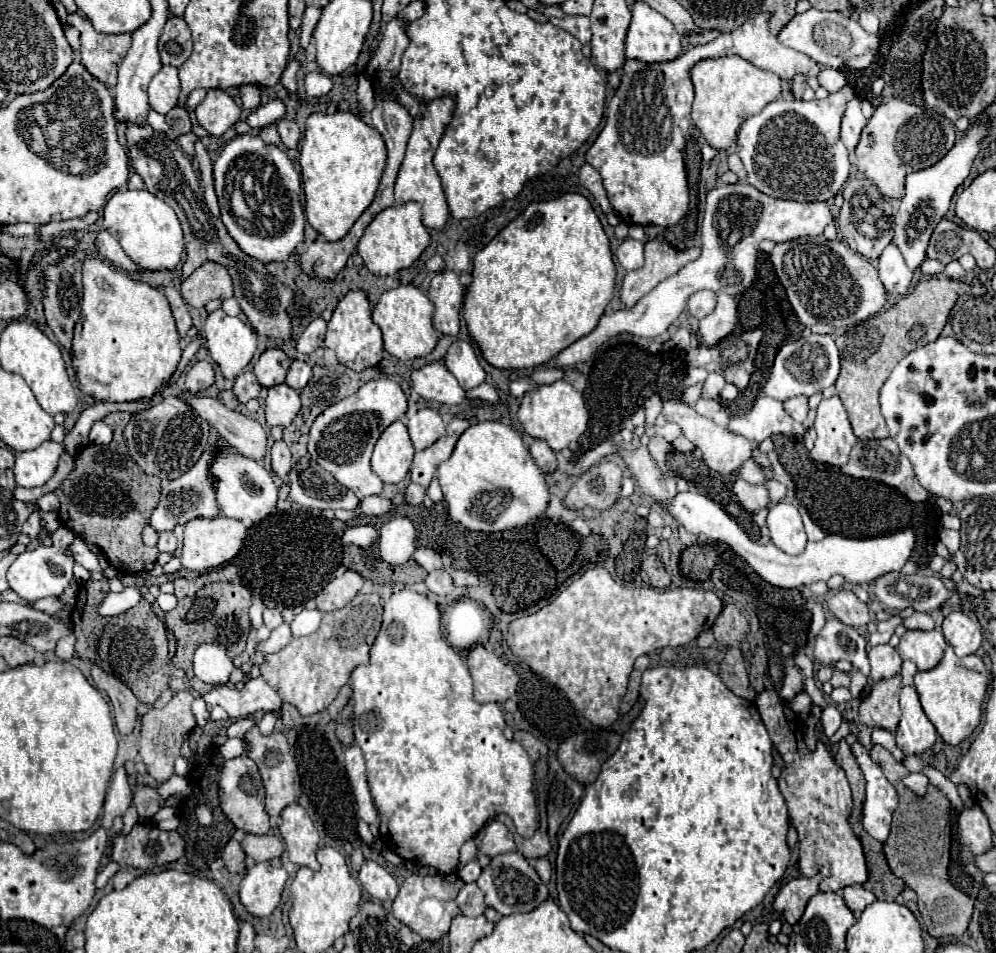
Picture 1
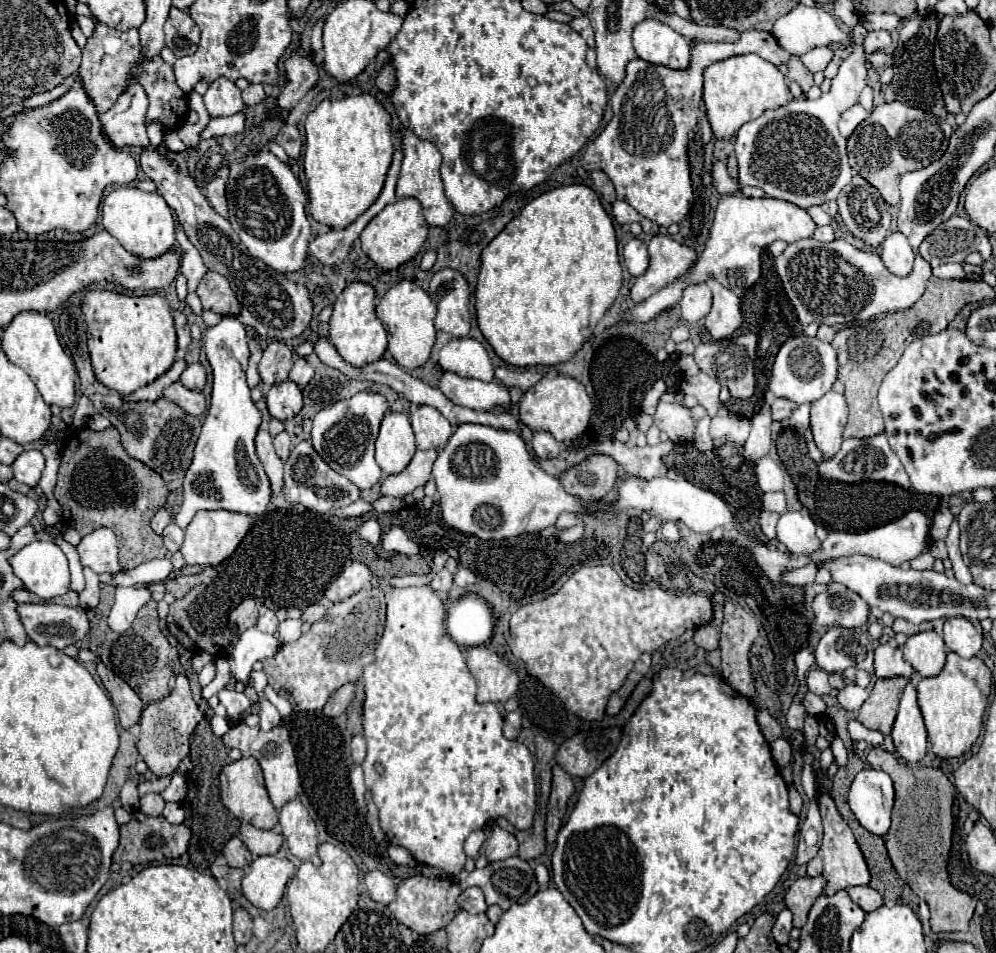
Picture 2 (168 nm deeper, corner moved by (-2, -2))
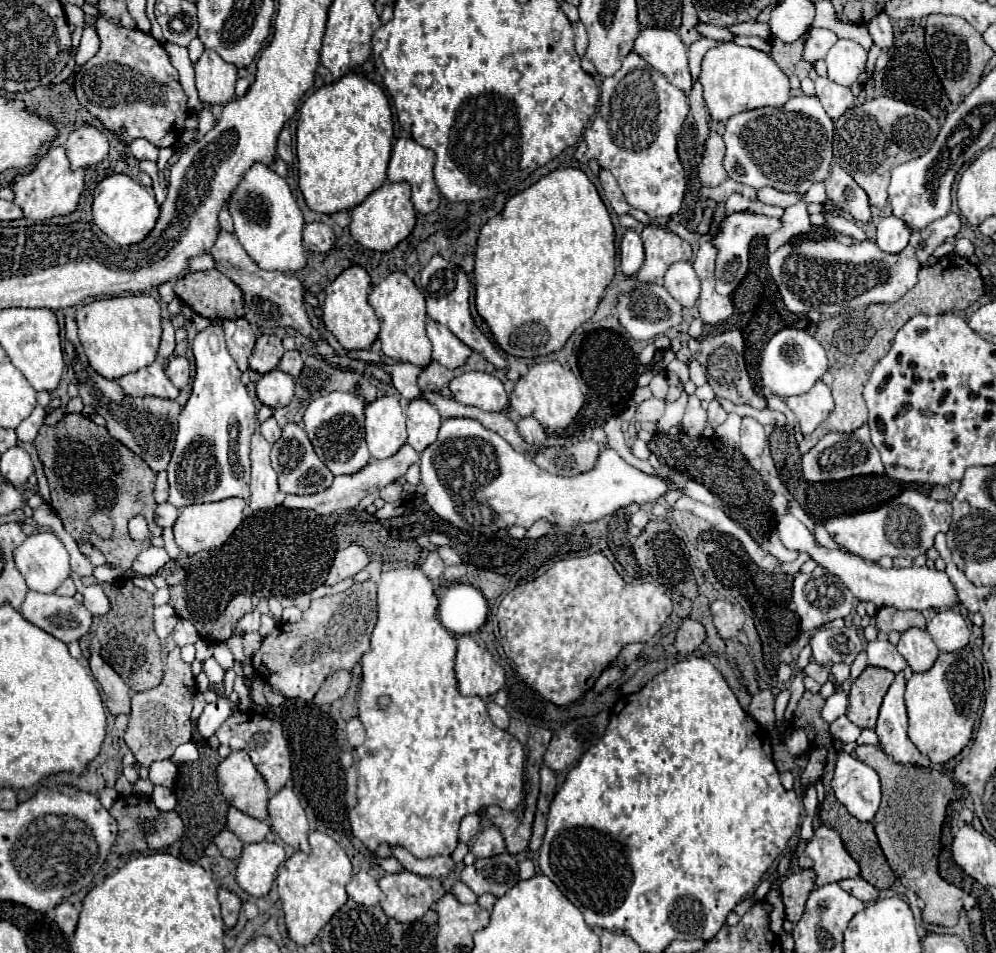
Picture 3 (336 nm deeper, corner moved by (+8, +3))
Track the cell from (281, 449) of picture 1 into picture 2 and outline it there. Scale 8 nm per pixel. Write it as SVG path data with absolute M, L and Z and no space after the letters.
M287 432L277 434L277 436L273 438L273 446L275 446L279 458L281 458L281 460L287 460L287 456L289 456L289 452L291 452L291 440L289 440L289 434L287 434Z

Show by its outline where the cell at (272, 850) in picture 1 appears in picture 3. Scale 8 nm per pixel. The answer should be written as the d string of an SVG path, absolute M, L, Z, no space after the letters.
M229 807L229 813L227 813L227 825L229 829L243 841L243 843L261 843L267 833L269 833L269 825L265 821L259 821L259 819L253 819L245 813L241 813L239 809L235 807Z

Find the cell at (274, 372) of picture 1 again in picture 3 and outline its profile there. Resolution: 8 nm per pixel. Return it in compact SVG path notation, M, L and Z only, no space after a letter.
M261 335L255 343L255 349L249 357L249 367L253 371L257 371L259 375L269 373L273 369L277 369L281 357L283 357L285 349L281 345L281 339L275 335Z

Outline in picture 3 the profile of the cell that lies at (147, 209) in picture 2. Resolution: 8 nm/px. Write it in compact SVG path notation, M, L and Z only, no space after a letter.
M111 175L97 185L93 199L93 223L117 245L141 243L153 231L157 219L159 207L155 203L155 195L135 183L129 175Z

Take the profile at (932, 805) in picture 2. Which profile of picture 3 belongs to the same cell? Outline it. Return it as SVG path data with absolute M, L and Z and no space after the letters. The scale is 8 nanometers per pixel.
M859 745L855 753L863 763L873 767L881 777L883 801L873 819L873 827L879 845L891 869L897 873L899 881L925 901L923 923L945 925L945 927L957 925L959 913L963 909L963 891L943 881L938 871L941 825L949 801L957 797L953 781L947 775L929 767L895 763L881 747L875 745Z

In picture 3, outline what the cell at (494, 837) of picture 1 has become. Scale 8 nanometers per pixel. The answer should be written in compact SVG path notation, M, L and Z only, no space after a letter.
M487 827L485 831L481 831L481 835L475 839L473 847L471 847L475 857L493 857L505 851L505 841L503 835L497 827Z

